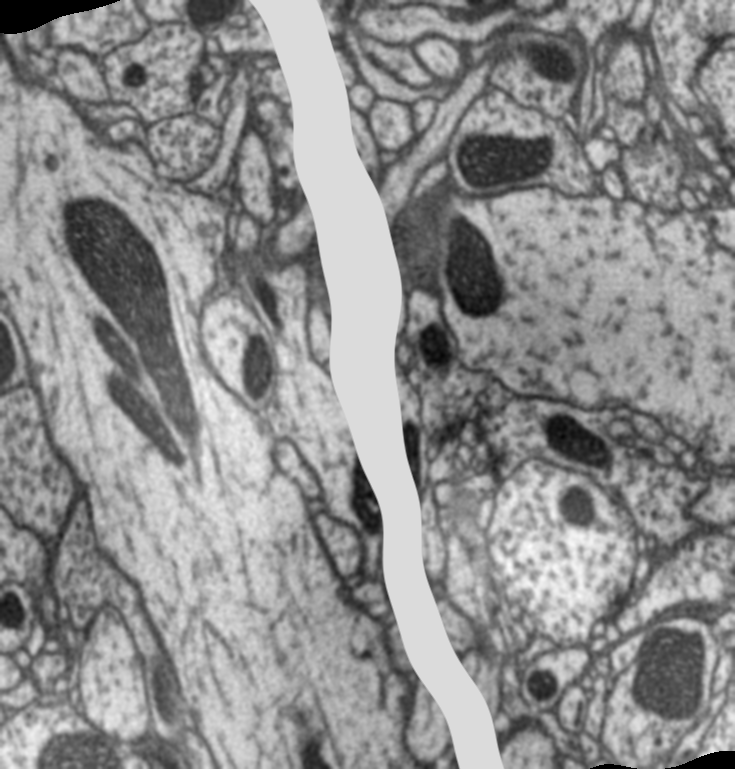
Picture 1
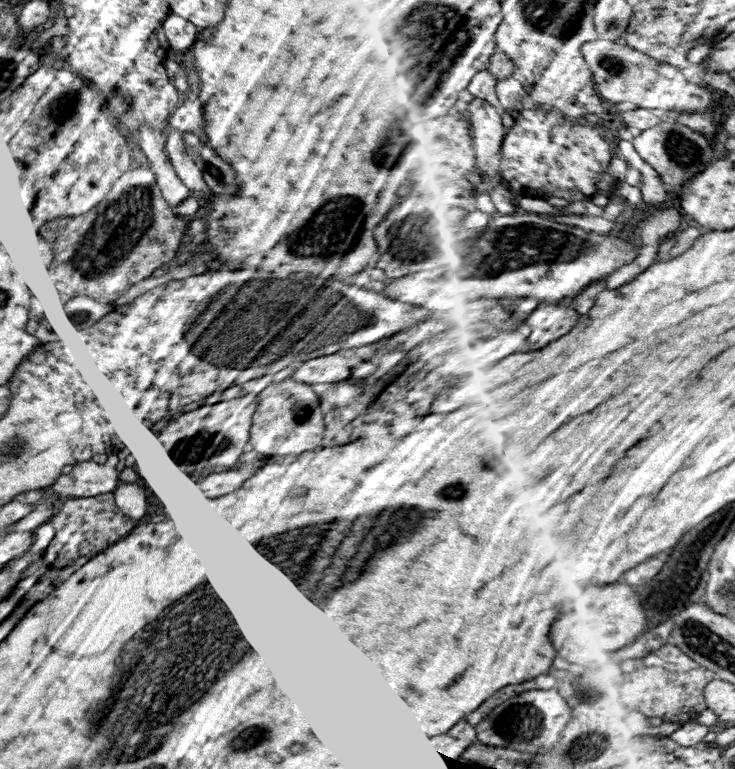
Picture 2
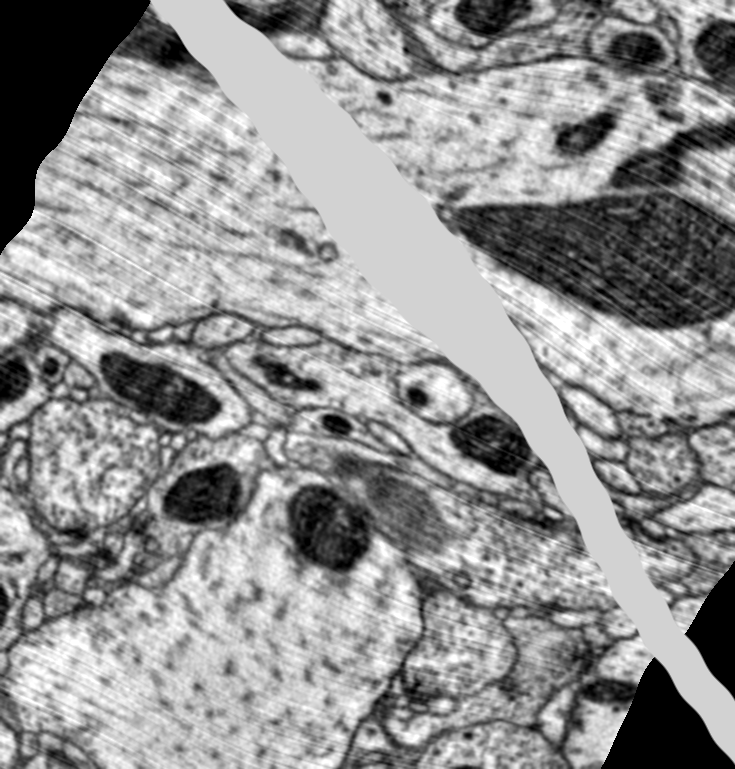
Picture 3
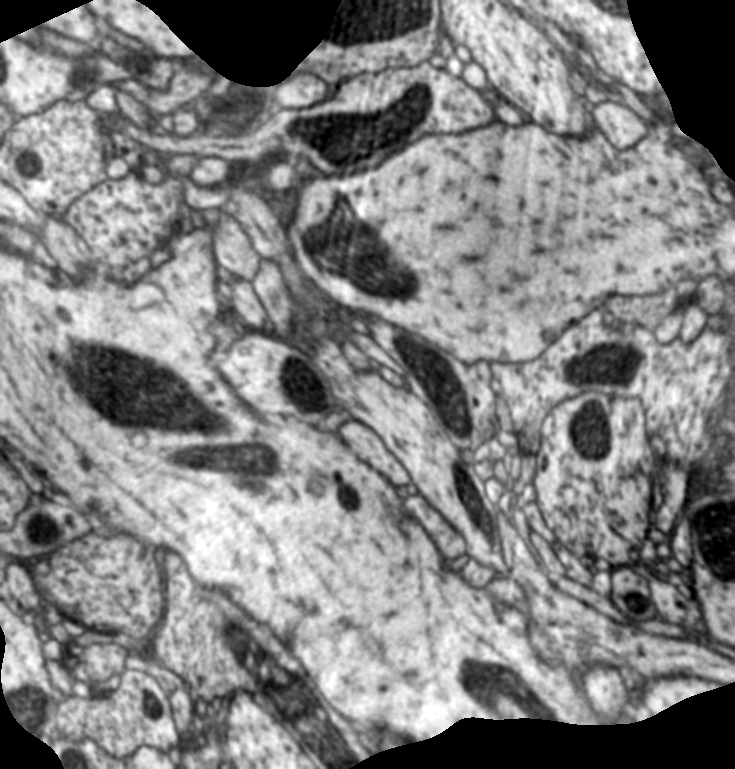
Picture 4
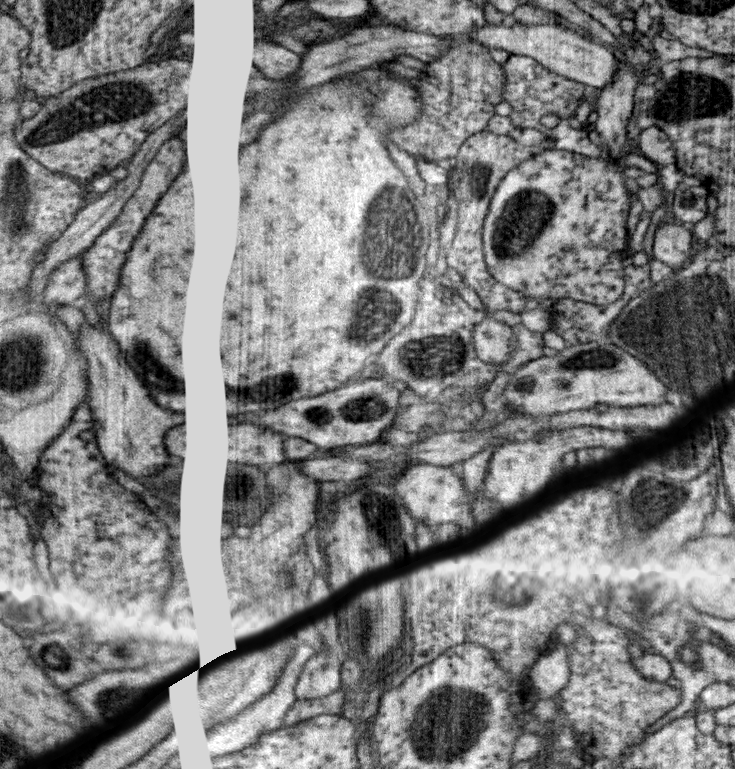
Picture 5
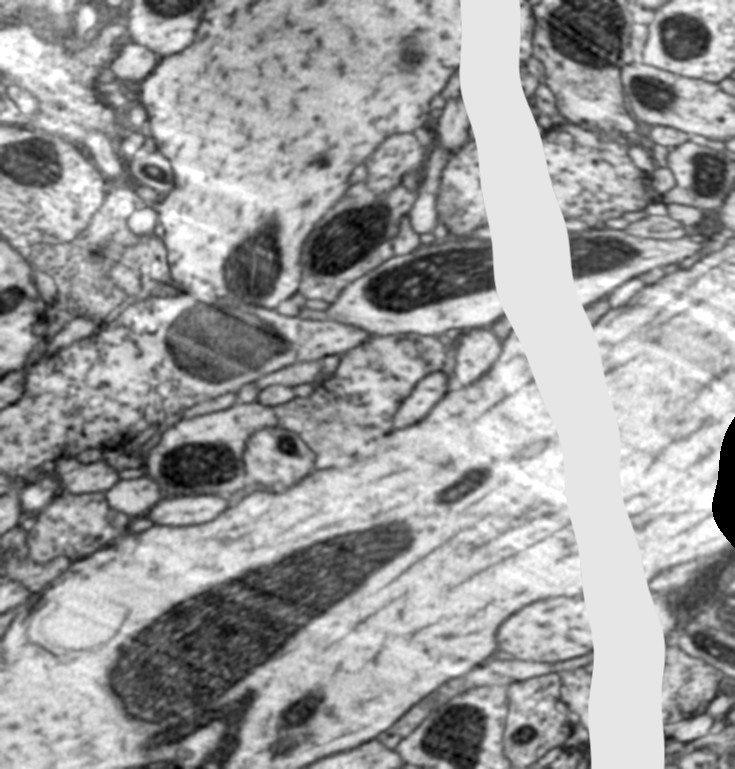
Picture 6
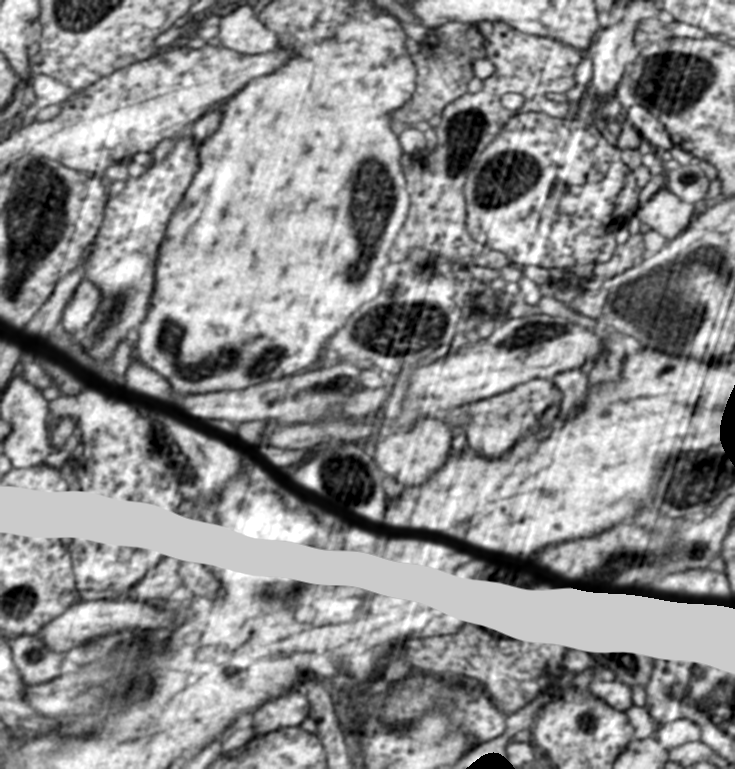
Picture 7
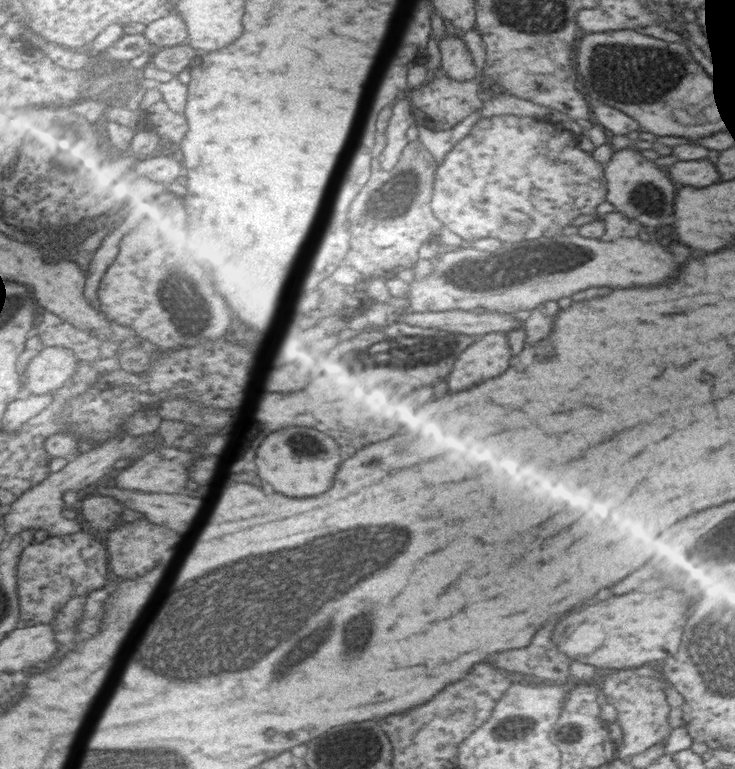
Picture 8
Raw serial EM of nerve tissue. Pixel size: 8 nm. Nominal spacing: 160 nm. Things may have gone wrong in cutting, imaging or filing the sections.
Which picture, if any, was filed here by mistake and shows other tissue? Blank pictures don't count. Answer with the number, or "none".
none

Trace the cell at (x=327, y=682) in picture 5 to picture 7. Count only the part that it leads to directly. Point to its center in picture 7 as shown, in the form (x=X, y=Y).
(x=291, y=710)

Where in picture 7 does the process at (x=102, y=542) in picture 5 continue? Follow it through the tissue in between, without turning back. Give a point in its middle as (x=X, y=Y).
(x=127, y=488)

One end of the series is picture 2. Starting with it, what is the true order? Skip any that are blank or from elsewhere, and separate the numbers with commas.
2, 6, 3, 8, 1, 4, 7, 5

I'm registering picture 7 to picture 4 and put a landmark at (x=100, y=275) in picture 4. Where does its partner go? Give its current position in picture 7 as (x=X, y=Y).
(x=154, y=575)

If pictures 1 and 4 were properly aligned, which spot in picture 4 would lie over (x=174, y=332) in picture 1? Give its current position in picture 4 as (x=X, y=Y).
(x=215, y=397)

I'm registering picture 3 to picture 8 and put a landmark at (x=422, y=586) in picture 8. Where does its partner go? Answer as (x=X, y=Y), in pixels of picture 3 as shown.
(x=474, y=173)

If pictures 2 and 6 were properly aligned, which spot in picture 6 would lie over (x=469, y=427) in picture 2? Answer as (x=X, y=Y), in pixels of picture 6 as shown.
(x=433, y=438)

